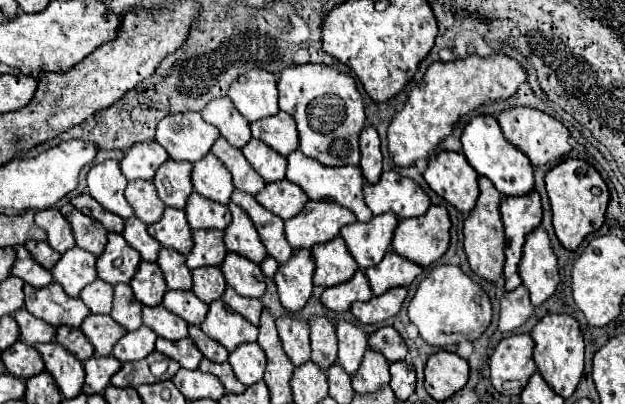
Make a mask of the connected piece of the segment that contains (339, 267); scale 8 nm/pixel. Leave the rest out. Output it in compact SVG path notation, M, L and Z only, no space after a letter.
M335 237L333 241L323 245L315 245L311 249L311 255L315 261L313 283L319 287L333 287L345 283L359 269L341 237Z

